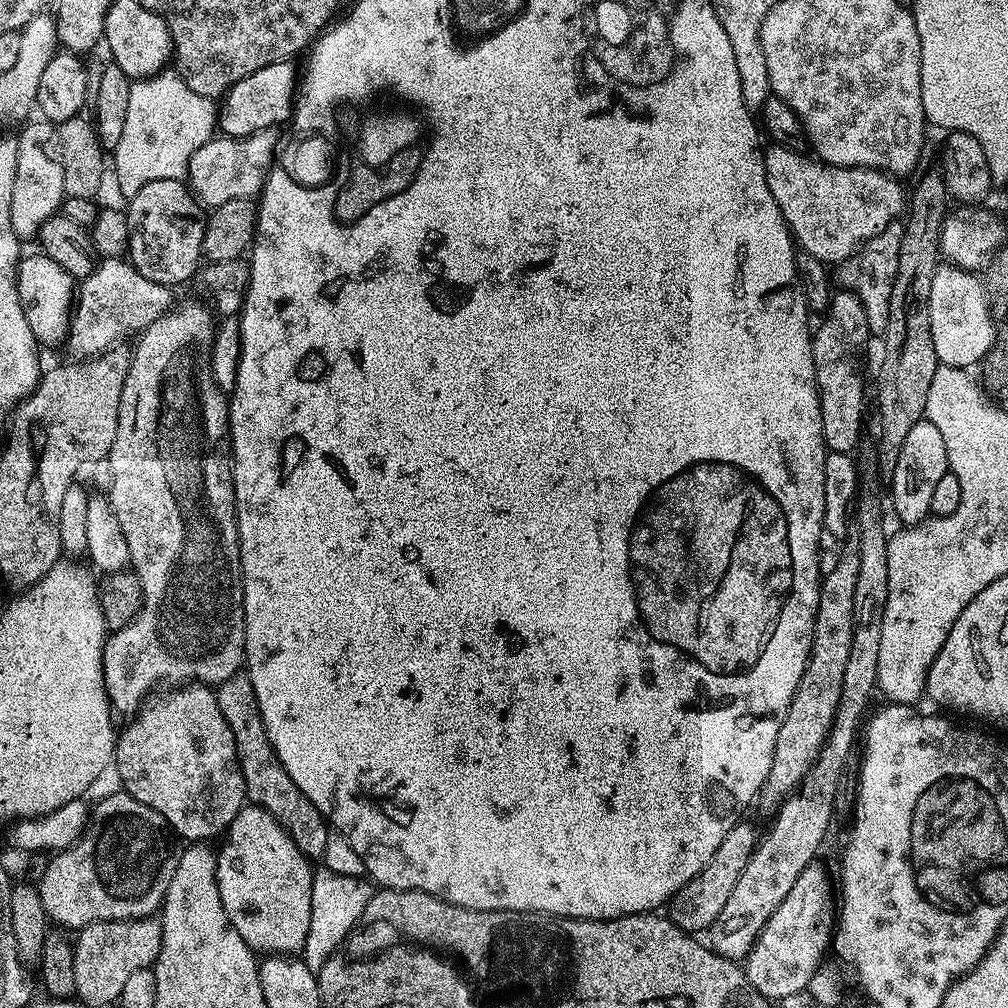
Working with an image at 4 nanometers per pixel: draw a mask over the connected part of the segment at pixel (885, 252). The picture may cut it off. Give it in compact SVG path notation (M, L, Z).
M900 222L889 224L886 230L872 240L867 240L856 249L855 254L846 258L835 269L834 280L841 289L852 292L862 302L862 310L866 310L863 323L876 338L883 337L886 322L890 316L890 290L894 286L894 278L898 270L898 250L902 242L904 225Z

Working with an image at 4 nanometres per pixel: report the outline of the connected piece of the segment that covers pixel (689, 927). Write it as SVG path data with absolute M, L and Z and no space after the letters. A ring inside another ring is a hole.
M733 823L732 828L718 842L718 850L710 858L710 862L704 864L704 869L697 872L694 878L690 878L677 890L672 899L667 901L666 915L672 923L689 934L700 934L709 928L722 912L722 906L726 904L726 898L734 890L734 882L738 880L750 854L758 843L758 831L752 824Z

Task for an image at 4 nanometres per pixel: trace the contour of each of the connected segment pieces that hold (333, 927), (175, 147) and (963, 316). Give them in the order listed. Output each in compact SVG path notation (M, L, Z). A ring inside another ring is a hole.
M327 870L317 871L313 875L310 890L310 926L302 953L305 966L319 970L331 952L339 948L350 929L361 923L370 895L370 888L367 888L364 882L361 877L346 877Z
M175 70L133 79L129 86L122 138L110 156L111 167L112 164L116 167L116 184L123 197L132 197L155 179L181 179L187 173L194 150L213 139L217 128L217 101L210 96L194 94Z
M947 262L941 263L930 282L928 314L934 354L940 364L971 369L972 364L979 360L981 363L987 357L996 340L996 326L992 323L990 305L979 275L955 268Z

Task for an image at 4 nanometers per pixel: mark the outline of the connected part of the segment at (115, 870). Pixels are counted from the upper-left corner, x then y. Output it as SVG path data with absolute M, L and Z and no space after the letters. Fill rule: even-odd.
M123 790L112 792L91 809L80 839L49 859L38 876L40 902L49 921L61 929L79 930L95 920L143 920L159 913L170 878L174 878L177 853L168 841L169 829L150 806L135 800Z

